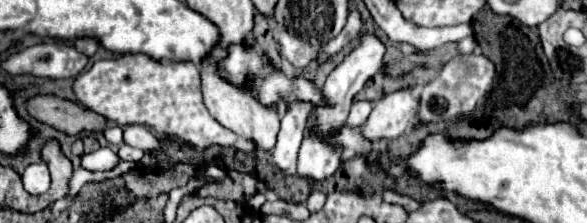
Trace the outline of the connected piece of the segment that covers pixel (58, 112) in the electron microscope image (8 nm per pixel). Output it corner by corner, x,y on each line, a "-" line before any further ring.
33,96
27,100
27,112
43,122
49,124
65,134
79,134
83,130
97,130
101,132
105,128
105,118
81,108
79,104
73,104
69,100
61,100
57,96

